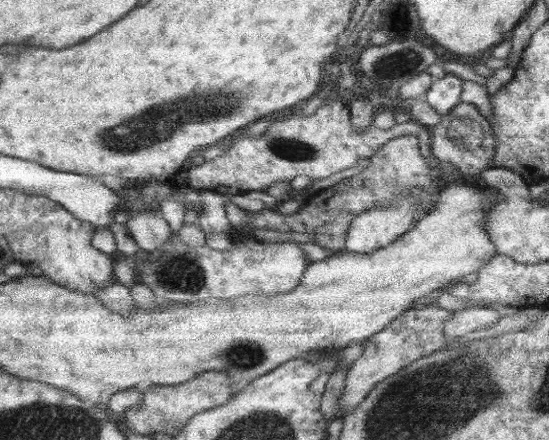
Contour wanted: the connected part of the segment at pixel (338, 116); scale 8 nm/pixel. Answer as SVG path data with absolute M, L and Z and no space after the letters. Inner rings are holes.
M338 99L320 106L314 114L291 116L272 122L262 135L232 141L229 147L225 147L225 153L216 159L201 166L189 163L191 167L185 167L188 172L188 187L213 190L223 196L264 191L273 183L291 181L297 175L305 175L309 180L325 179L354 167L359 159L371 158L387 141L405 135L418 137L420 151L427 157L427 161L432 165L438 163L430 153L430 128L409 121L394 125L389 130L381 130L371 125L371 131L357 131L350 119L349 107Z

